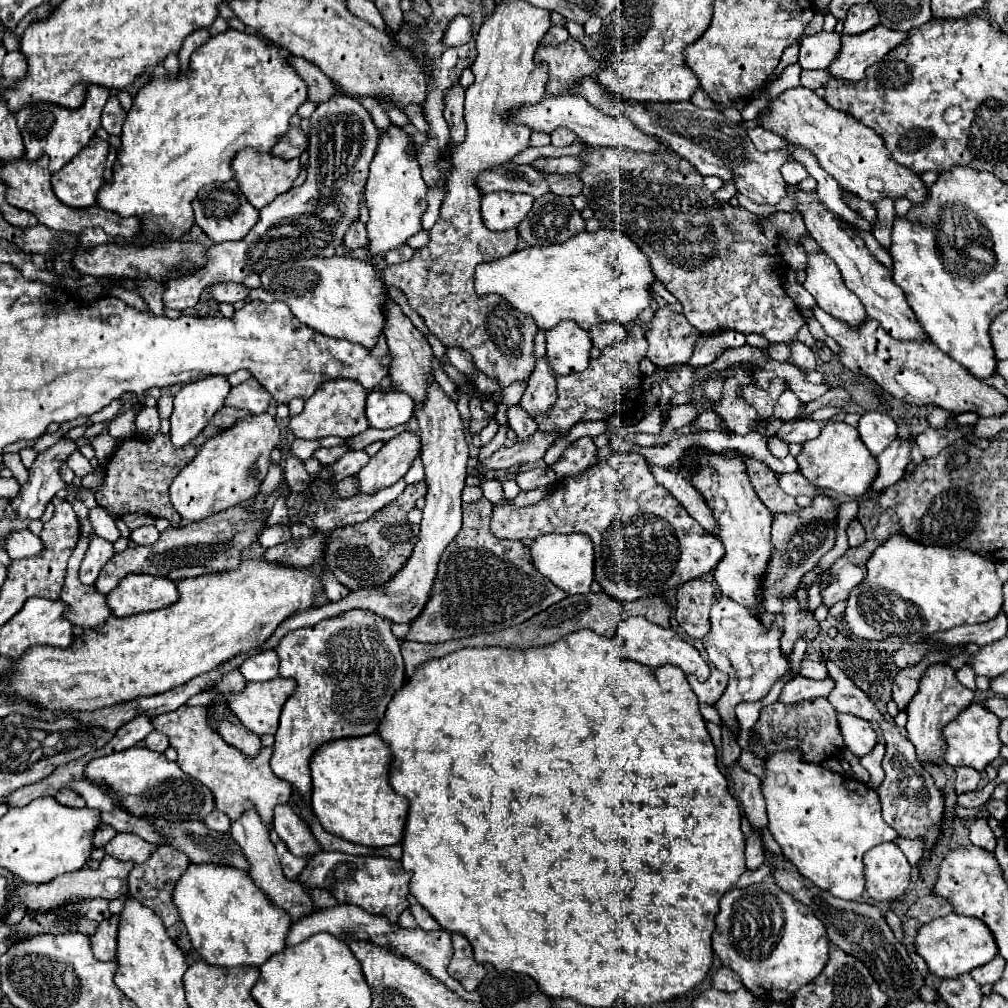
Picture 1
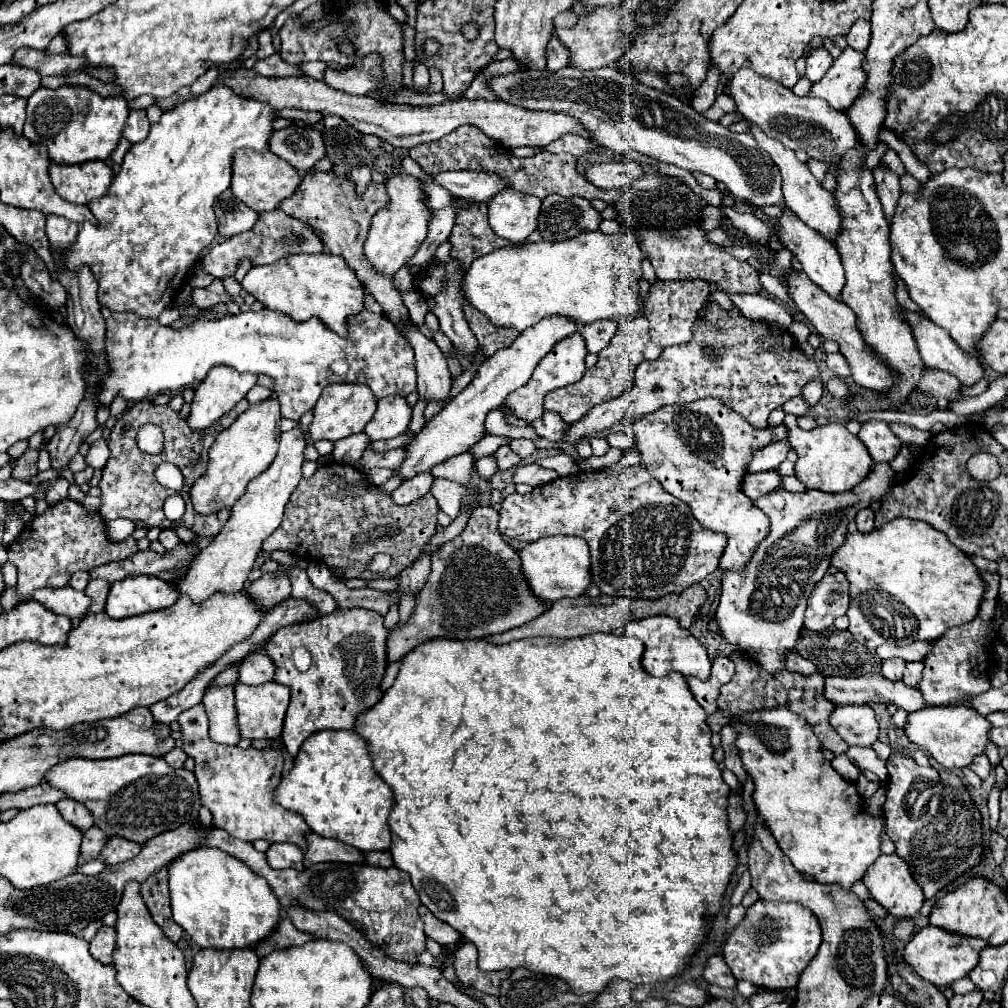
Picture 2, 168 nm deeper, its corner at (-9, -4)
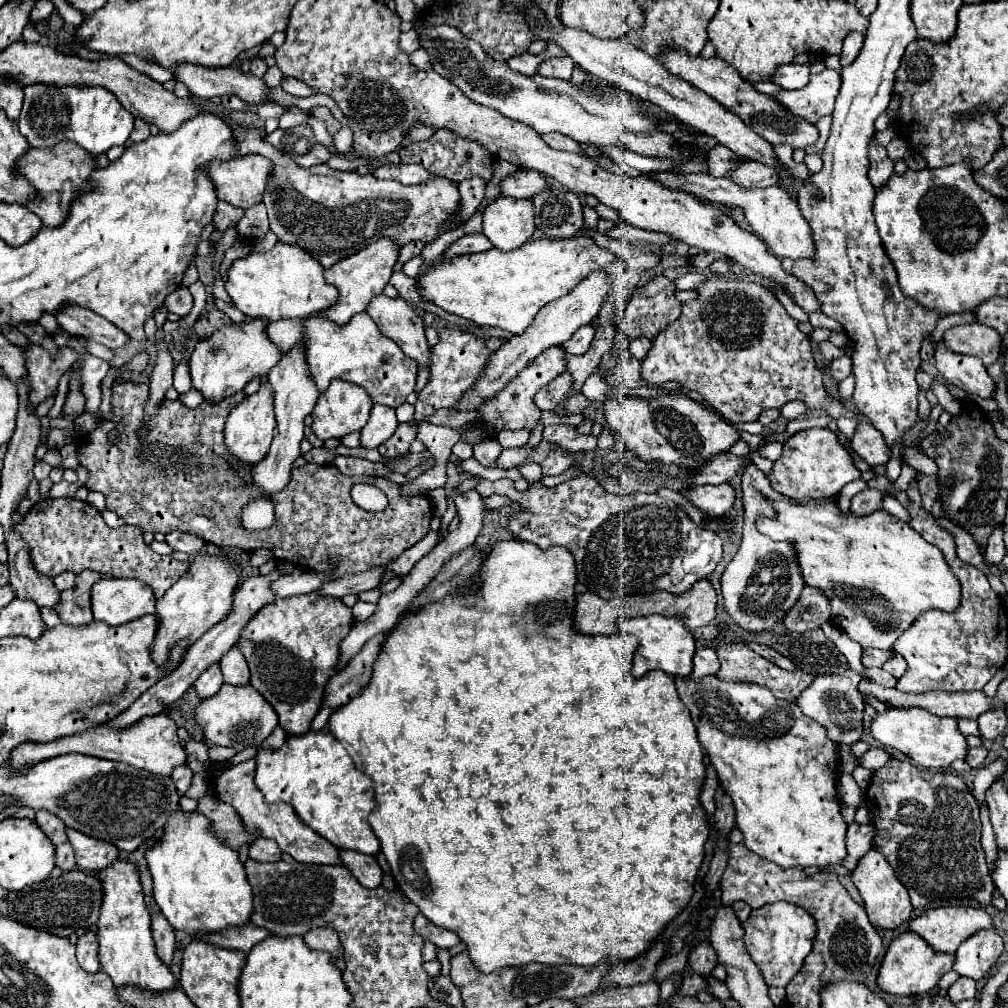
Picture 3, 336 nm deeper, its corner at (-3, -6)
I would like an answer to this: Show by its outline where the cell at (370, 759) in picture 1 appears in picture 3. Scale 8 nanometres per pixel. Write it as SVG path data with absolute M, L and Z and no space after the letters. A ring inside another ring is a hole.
M327 730L289 736L279 750L259 750L255 786L263 792L267 804L287 802L295 808L301 822L321 834L333 846L375 856L379 840L369 826L369 814L375 806L373 780L355 768L341 742Z

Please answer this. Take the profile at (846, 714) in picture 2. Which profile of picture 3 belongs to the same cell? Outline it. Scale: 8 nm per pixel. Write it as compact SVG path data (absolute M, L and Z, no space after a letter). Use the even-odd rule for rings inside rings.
M853 668L843 672L843 676L819 676L813 680L813 684L799 696L797 704L803 710L805 716L813 718L821 726L825 726L827 736L835 744L855 744L861 740L863 734L863 700L857 692L857 682L863 674L857 674Z

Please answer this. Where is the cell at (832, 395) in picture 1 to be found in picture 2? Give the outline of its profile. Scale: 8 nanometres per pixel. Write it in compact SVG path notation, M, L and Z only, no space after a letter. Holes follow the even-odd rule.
M699 398L687 404L663 406L635 420L631 428L649 474L659 480L667 492L683 500L703 528L727 534L727 548L719 562L721 570L743 568L751 552L759 546L759 540L767 536L769 520L763 510L755 508L753 502L739 492L739 480L747 474L745 466L755 450L767 446L771 438L783 440L785 426L755 430L721 400Z

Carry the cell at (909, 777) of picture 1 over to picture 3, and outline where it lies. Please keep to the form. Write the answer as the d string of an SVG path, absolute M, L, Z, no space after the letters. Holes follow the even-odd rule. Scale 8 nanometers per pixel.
M889 760L883 768L875 770L873 772L873 778L871 778L871 784L865 792L865 802L867 802L867 808L871 812L871 818L873 818L873 826L877 830L875 834L875 840L873 840L873 848L877 852L881 852L887 862L891 864L891 868L895 870L895 876L903 882L903 886L909 890L909 896L911 896L911 904L915 908L923 908L927 904L945 904L945 902L953 902L953 900L959 900L959 898L973 898L977 902L981 902L981 906L987 906L991 904L991 894L993 894L993 880L989 876L989 868L987 868L987 862L985 862L985 854L983 854L983 848L981 848L981 820L979 820L979 804L975 802L973 794L969 792L967 784L963 782L963 778L955 772L931 772L931 770L925 770L921 766L915 766L911 762L901 762L901 760Z

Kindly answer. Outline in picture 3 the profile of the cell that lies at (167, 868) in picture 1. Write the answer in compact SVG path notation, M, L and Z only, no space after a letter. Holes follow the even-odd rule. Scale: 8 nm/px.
M151 912L151 932L153 932L157 956L169 966L175 950L175 932L169 926L169 922L165 922L165 916L161 912Z

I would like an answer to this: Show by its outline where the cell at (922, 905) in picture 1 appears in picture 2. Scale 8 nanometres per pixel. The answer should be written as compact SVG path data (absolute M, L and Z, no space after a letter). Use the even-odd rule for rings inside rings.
M911 919L896 921L892 934L901 941L908 942L914 933L914 923Z

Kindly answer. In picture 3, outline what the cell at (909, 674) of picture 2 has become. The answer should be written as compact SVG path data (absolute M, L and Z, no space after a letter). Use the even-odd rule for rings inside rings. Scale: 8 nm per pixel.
M895 654L891 660L887 660L885 664L885 670L887 672L891 672L895 678L901 678L903 674L905 674L905 670L907 670L907 662L905 662L905 658L901 658L899 654Z

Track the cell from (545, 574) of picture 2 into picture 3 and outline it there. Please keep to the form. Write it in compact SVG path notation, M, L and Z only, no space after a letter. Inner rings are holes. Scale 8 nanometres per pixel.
M521 540L499 542L487 554L487 560L483 562L481 578L483 578L483 582L481 582L475 596L443 598L441 602L427 604L425 608L417 610L415 614L411 612L407 618L397 622L395 630L385 640L385 646L383 646L383 650L381 650L381 654L375 662L373 678L371 678L369 686L363 690L363 694L355 696L349 704L341 706L337 712L331 714L329 730L347 748L347 752L353 758L355 766L359 770L363 770L375 782L375 808L369 814L369 824L371 824L375 836L381 842L381 852L385 854L385 858L391 866L391 874L393 874L397 886L407 894L407 898L415 906L419 906L421 914L427 920L431 920L435 926L441 926L445 930L453 930L467 944L467 950L469 950L469 956L471 956L473 964L479 970L483 970L483 974L489 974L489 972L495 972L495 970L501 970L501 968L525 966L529 962L539 962L539 964L547 964L547 966L561 966L561 964L595 966L599 960L607 960L611 968L617 966L619 962L631 962L631 960L643 956L647 950L651 950L651 946L663 934L663 930L689 906L689 902L693 898L693 886L697 882L701 864L705 860L703 846L709 838L711 824L709 824L705 808L699 800L701 788L703 788L703 782L705 782L705 764L703 764L701 744L697 742L697 730L693 730L689 710L685 710L685 704L681 702L681 698L677 694L677 686L675 686L673 676L665 674L663 670L661 672L649 672L643 678L635 678L631 674L633 652L639 644L637 638L633 638L629 634L621 634L621 632L617 632L615 636L581 636L573 630L571 616L573 616L573 608L575 608L577 570L575 570L573 554L569 554L569 550L565 550L563 546L551 546L549 550L541 550L539 546L529 544L529 542L521 542Z

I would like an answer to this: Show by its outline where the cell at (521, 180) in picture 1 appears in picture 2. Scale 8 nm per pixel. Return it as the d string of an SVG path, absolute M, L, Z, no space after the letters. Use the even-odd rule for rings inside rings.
M439 172L429 174L429 178L433 184L449 190L453 198L467 198L475 202L487 202L497 192L507 188L507 184L499 176L487 172Z

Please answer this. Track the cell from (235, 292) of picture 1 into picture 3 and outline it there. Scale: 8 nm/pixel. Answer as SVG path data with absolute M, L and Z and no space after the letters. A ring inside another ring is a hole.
M179 286L173 294L169 294L165 304L167 304L169 312L175 312L179 316L187 316L193 308L193 296L189 294L187 286Z

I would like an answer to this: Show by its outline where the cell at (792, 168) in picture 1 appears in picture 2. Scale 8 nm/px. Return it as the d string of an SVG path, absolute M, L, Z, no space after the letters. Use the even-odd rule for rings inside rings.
M879 142L867 156L865 156L865 166L867 168L877 168L879 166L879 160L883 158L883 154L885 154L885 150L887 150L887 144L885 142Z

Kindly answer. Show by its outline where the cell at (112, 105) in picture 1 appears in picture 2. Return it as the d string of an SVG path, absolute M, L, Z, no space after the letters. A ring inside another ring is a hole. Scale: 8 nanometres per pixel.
M131 110L129 112L129 118L127 118L127 124L125 124L125 132L123 136L129 140L129 142L141 142L147 138L149 134L149 120L147 120L147 114L145 110Z

